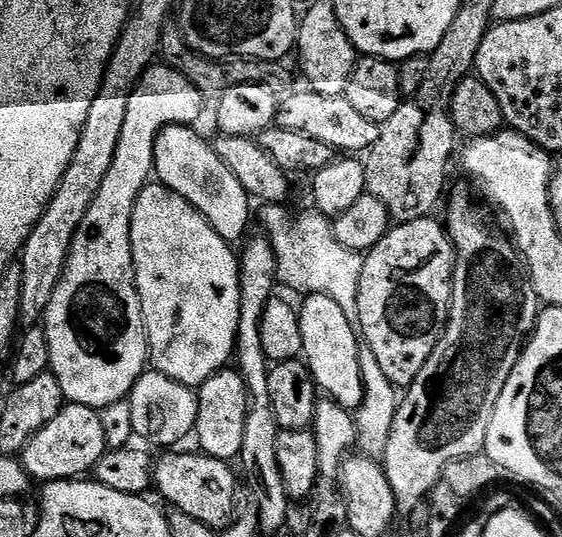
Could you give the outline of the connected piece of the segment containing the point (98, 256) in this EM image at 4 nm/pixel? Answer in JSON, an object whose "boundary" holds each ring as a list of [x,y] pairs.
{"boundary":[[[164,63],[150,65],[148,72],[133,88],[123,131],[115,147],[115,159],[111,159],[111,168],[99,186],[95,203],[91,203],[91,211],[87,211],[87,215],[83,215],[83,223],[79,223],[59,287],[55,287],[55,295],[51,295],[51,303],[45,312],[43,328],[47,335],[49,367],[55,379],[59,379],[59,387],[63,387],[66,402],[100,411],[111,403],[124,401],[150,364],[149,337],[145,334],[145,320],[133,274],[131,215],[139,195],[154,176],[153,160],[158,135],[172,125],[196,126],[196,121],[205,113],[205,101],[206,94],[201,93],[187,75]]]}

